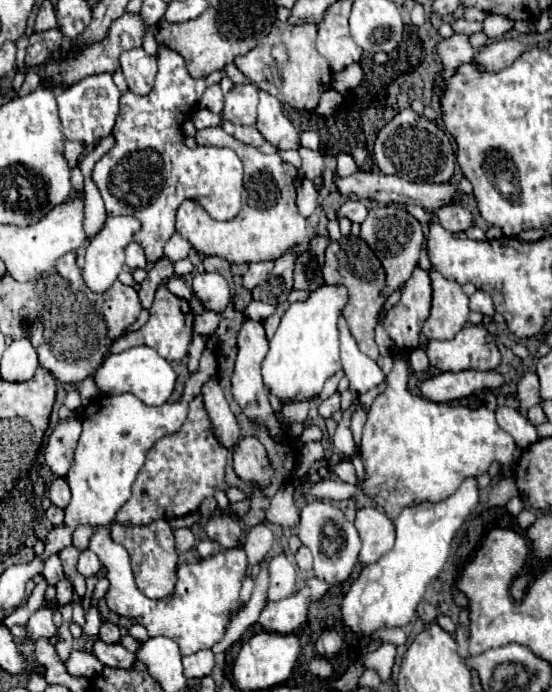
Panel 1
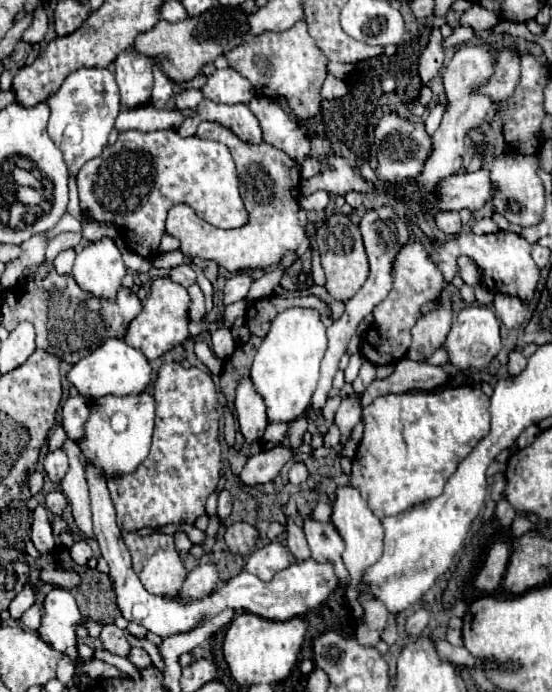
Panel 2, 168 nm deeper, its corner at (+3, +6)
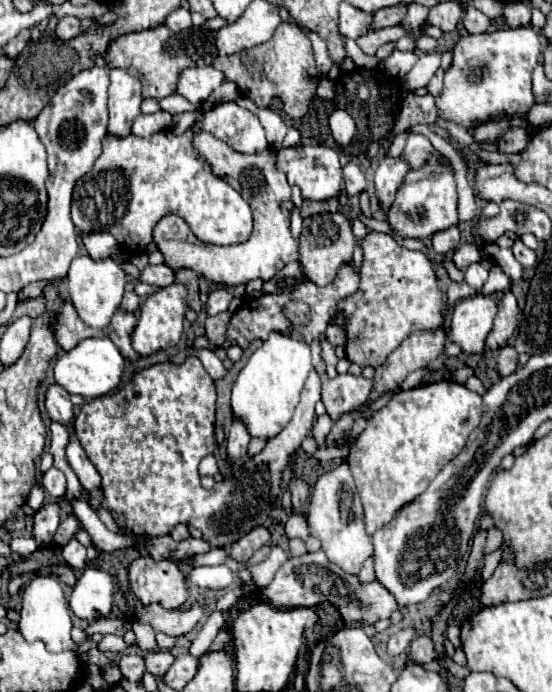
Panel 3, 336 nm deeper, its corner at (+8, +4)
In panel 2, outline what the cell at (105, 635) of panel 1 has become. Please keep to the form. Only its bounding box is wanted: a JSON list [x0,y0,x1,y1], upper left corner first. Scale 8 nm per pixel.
[99,623,131,657]

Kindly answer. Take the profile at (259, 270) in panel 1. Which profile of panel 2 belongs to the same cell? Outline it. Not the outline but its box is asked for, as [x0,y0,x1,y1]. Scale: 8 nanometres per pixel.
[223,273,251,305]

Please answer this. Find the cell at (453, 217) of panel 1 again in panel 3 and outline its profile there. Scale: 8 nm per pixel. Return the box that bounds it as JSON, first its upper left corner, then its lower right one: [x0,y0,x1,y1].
[432,225,460,255]

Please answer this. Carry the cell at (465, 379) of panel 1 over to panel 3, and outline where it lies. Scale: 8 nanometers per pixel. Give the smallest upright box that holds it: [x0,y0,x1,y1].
[310,340,374,421]

